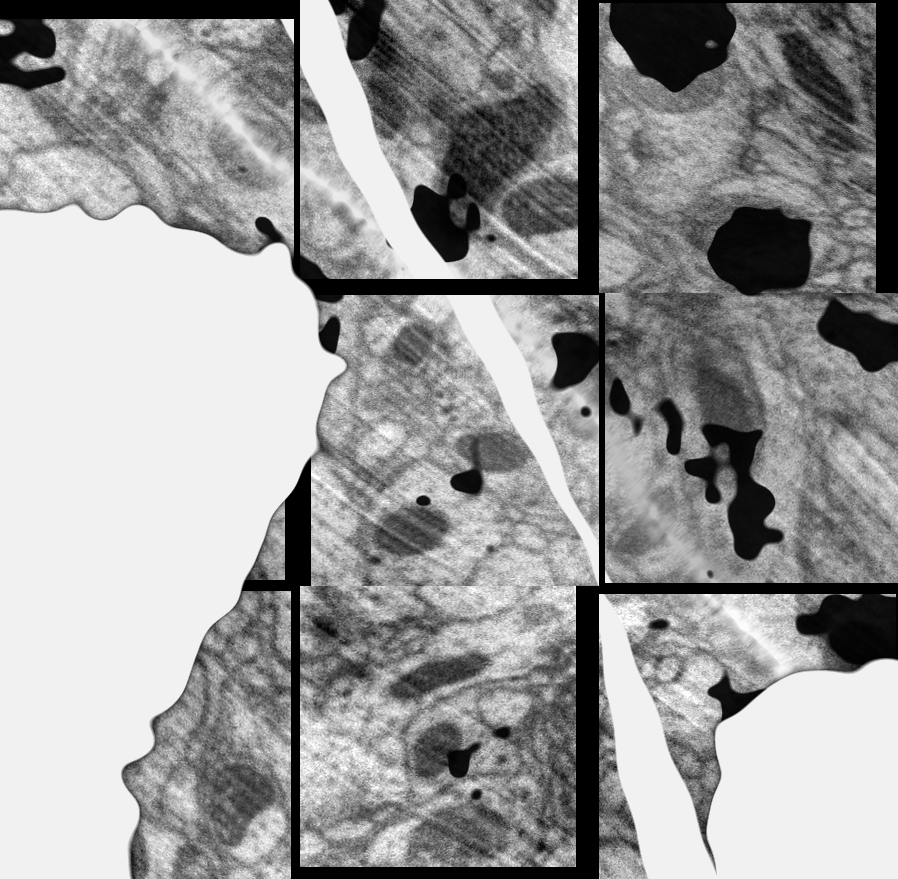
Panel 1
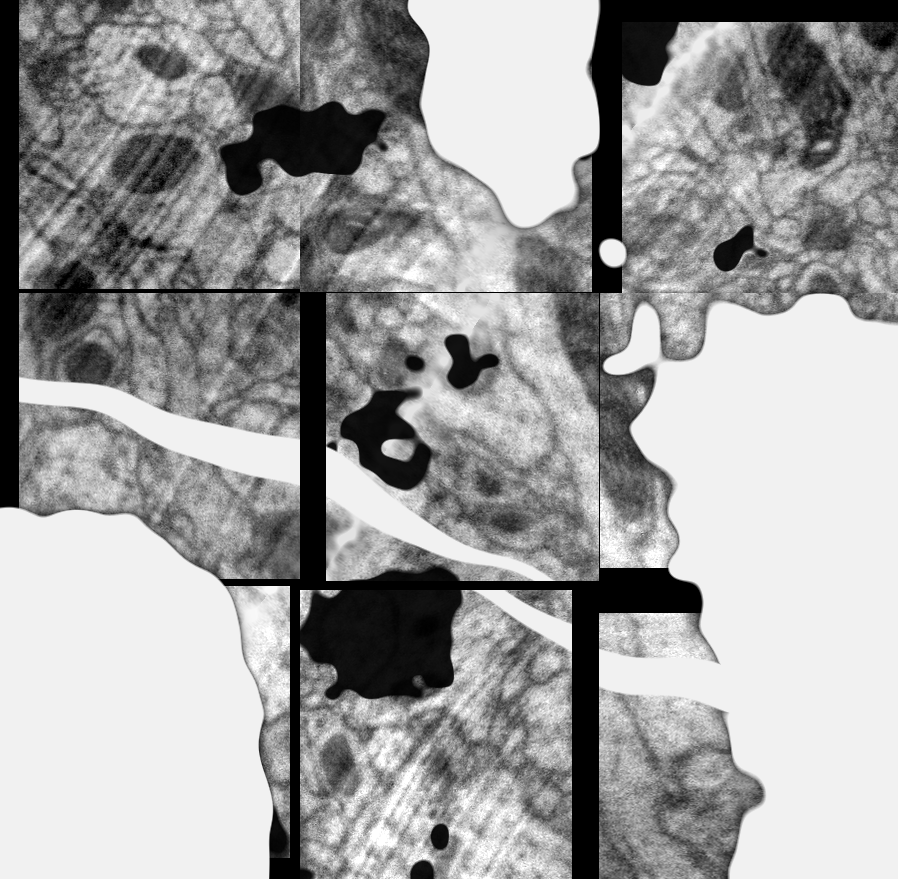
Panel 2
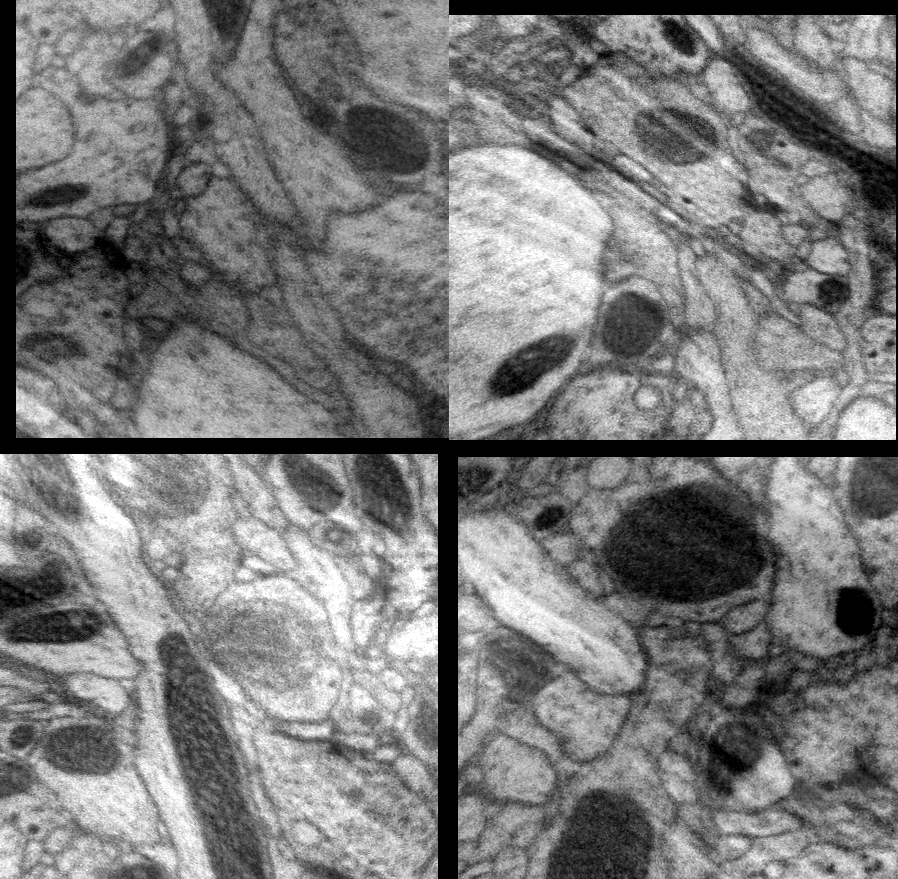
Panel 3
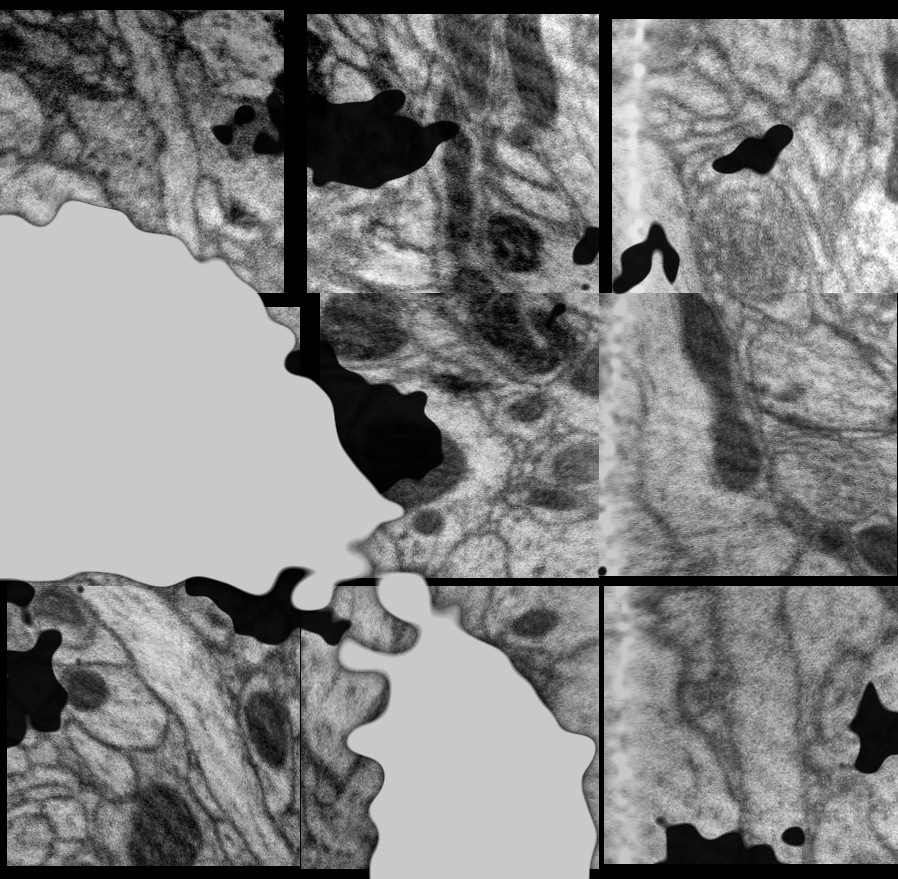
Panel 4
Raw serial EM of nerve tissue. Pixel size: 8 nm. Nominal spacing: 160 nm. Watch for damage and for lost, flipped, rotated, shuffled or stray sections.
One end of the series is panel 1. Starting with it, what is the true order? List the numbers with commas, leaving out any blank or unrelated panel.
1, 3, 2, 4

